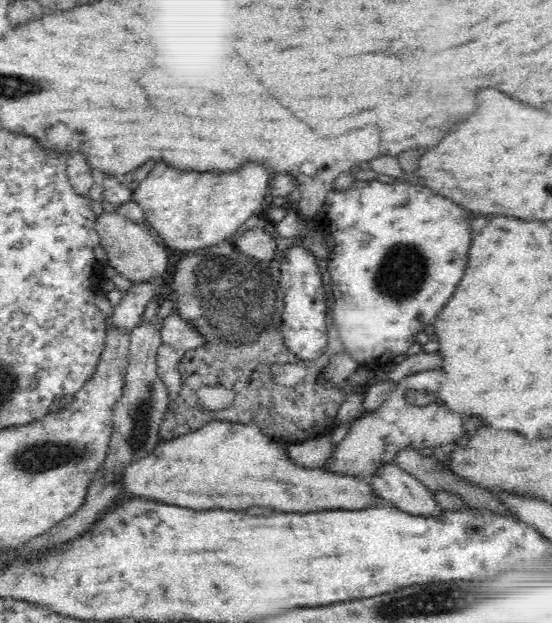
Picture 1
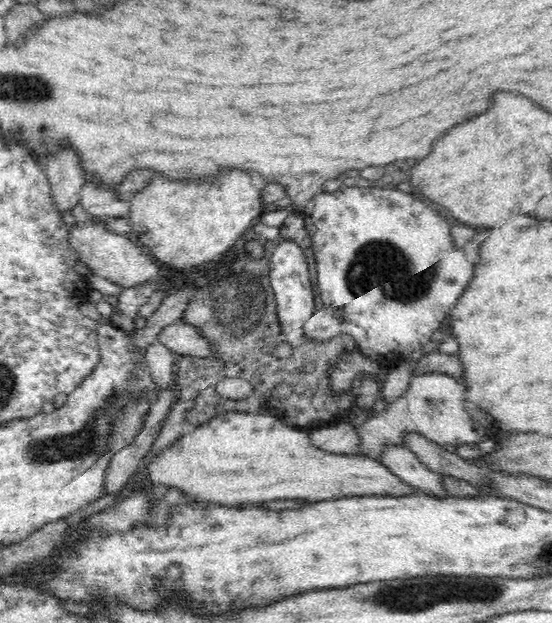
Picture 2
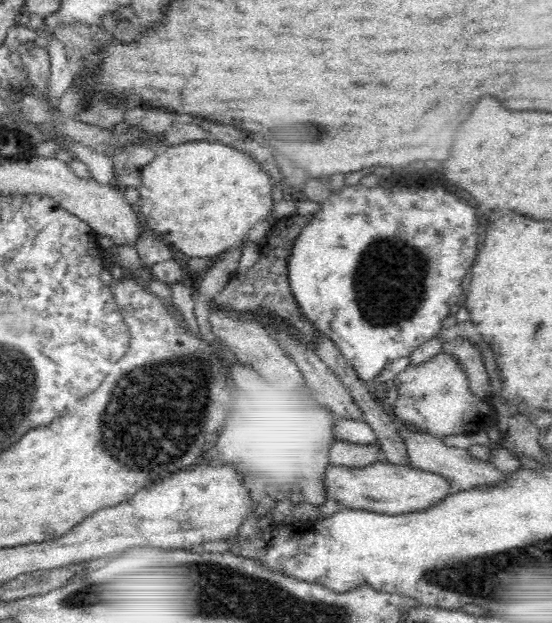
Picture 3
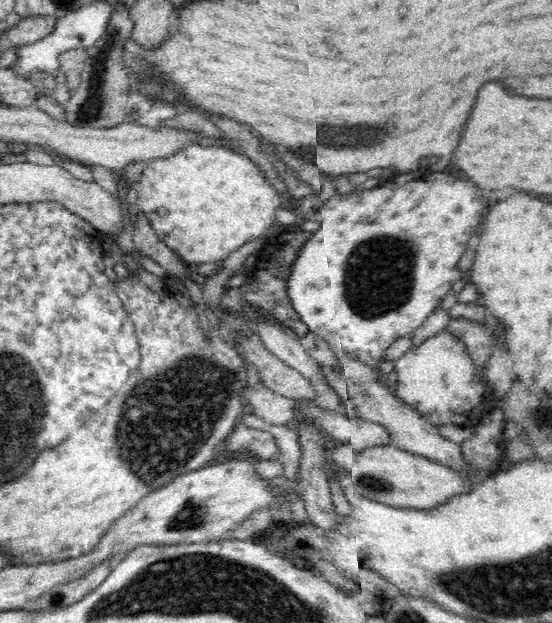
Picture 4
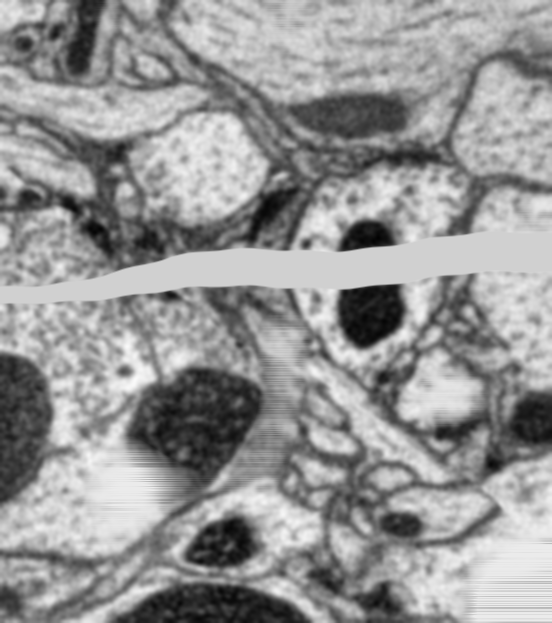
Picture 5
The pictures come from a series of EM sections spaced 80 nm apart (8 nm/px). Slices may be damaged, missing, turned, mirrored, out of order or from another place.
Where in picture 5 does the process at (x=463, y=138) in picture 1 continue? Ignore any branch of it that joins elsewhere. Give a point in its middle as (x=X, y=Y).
(x=543, y=130)

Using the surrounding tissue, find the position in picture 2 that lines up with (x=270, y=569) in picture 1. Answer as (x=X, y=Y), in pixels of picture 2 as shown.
(x=280, y=563)

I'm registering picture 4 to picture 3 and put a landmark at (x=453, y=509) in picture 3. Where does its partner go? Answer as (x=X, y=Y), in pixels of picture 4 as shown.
(x=450, y=509)

